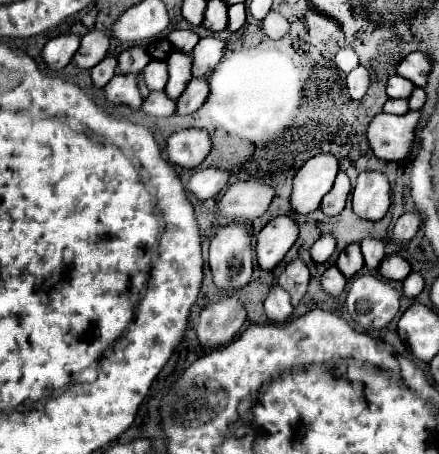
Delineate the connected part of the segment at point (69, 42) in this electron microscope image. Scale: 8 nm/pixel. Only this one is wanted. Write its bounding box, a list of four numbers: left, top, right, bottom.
[43,33,79,71]

